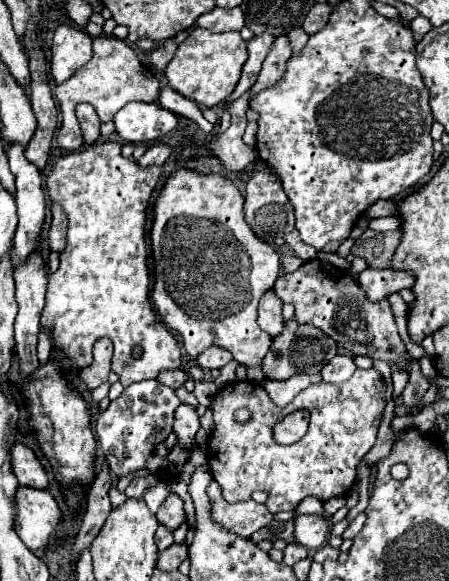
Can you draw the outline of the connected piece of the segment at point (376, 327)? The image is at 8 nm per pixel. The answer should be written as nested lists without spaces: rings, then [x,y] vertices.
[[[313,259],[303,263],[297,271],[279,277],[273,291],[283,303],[291,303],[295,307],[295,319],[301,321],[301,325],[311,323],[319,327],[353,355],[381,359],[389,365],[395,365],[399,371],[409,371],[411,355],[405,351],[405,345],[399,337],[389,301],[369,301],[365,291],[357,289],[357,283],[339,283],[341,275],[343,271],[337,267]]]

